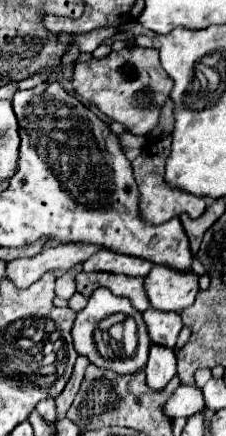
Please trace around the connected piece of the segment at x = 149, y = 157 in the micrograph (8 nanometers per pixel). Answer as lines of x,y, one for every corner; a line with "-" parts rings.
170,137
156,141
152,145
148,145
134,161
132,161
132,169
134,169
134,179
138,183
138,191
140,191
140,215
146,223
150,225
162,225
166,221
170,221
172,217
178,217
182,213
188,213
190,219
196,219
198,215
202,215
202,211
206,209
206,199
198,199
194,195
186,195
184,191
174,191
172,187
166,187
162,175
164,175
164,163
166,163
166,155
170,147

